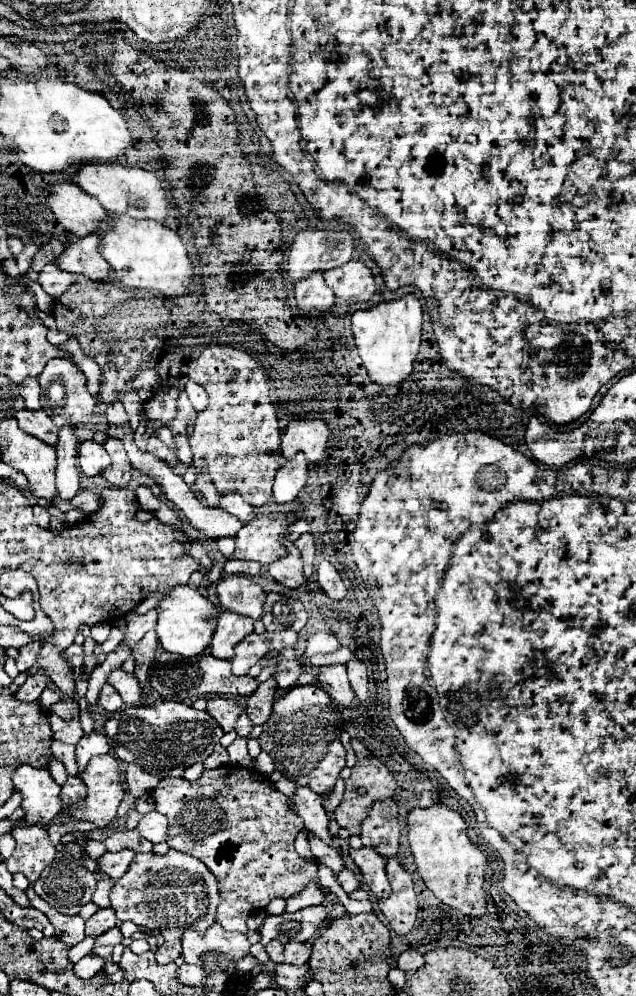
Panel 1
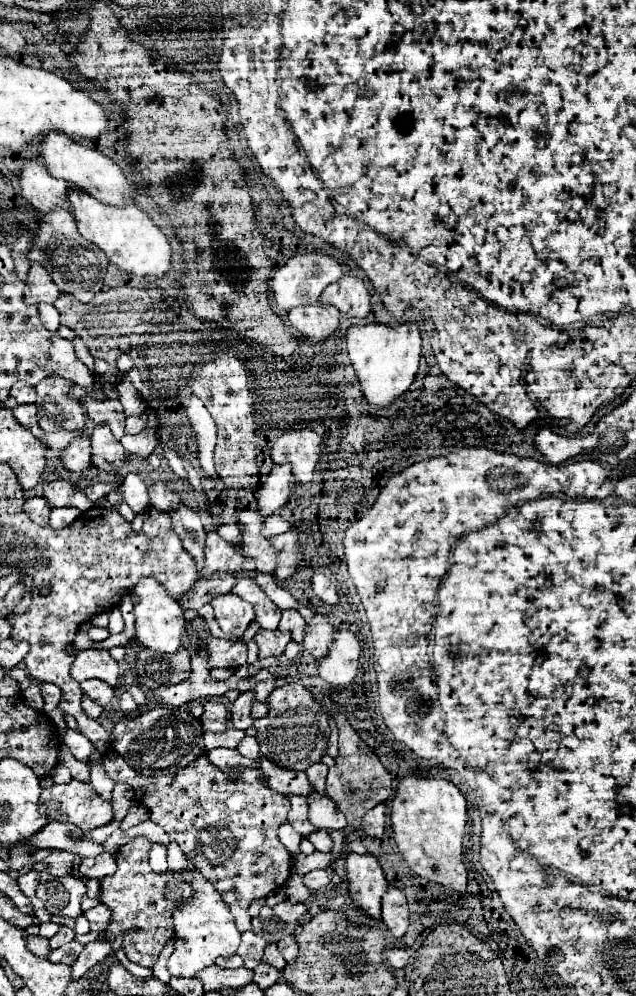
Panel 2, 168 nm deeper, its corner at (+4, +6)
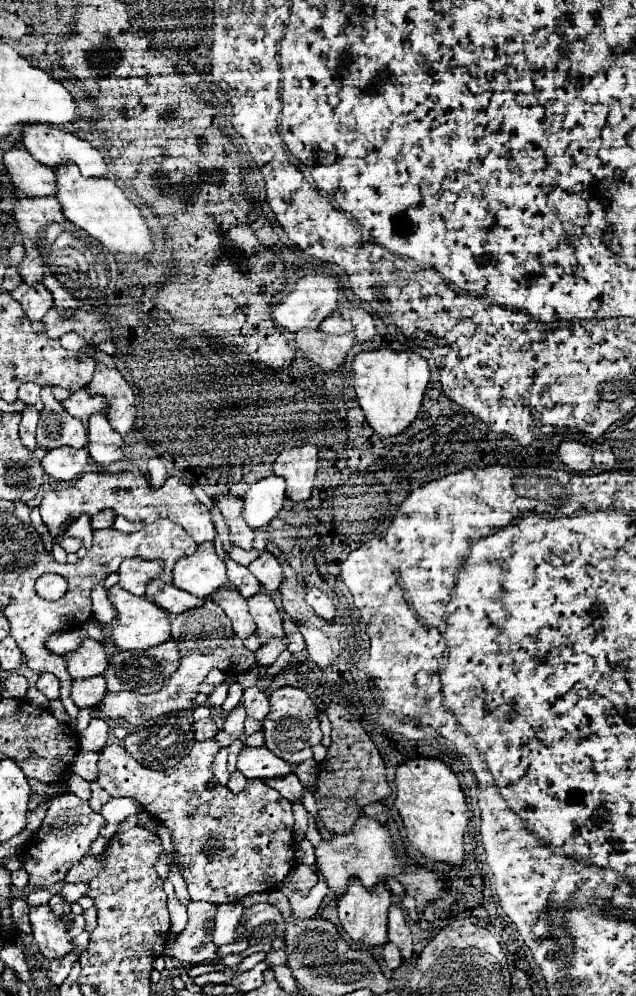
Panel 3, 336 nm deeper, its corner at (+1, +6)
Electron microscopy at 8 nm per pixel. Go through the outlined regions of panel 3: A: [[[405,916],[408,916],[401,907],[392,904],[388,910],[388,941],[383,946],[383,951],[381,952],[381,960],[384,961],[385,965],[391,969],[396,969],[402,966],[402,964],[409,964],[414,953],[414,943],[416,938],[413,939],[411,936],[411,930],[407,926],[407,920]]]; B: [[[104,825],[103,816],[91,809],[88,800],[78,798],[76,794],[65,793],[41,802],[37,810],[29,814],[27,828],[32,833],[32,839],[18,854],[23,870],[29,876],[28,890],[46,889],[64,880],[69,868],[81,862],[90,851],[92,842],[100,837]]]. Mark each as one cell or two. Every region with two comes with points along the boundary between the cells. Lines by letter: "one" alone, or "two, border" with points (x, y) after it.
A: two, border (388, 941), (391, 941), (398, 948), (404, 963)
B: two, border (50, 801), (39, 827), (32, 833)

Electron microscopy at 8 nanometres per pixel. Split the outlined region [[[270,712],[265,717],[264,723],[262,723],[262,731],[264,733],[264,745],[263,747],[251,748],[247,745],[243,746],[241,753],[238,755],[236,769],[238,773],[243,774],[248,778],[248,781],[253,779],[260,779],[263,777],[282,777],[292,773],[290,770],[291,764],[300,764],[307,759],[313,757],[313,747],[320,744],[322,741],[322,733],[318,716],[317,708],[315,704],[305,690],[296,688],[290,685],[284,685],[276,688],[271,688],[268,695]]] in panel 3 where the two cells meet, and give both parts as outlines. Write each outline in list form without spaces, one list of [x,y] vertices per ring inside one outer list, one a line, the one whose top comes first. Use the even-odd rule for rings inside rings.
[[[290,685],[271,688],[268,695],[270,712],[262,723],[264,745],[272,754],[291,764],[300,764],[313,757],[313,747],[322,741],[315,704],[305,690]]]
[[[243,746],[238,755],[236,769],[248,778],[248,781],[263,777],[282,777],[292,773],[289,763],[263,747],[251,748]]]

